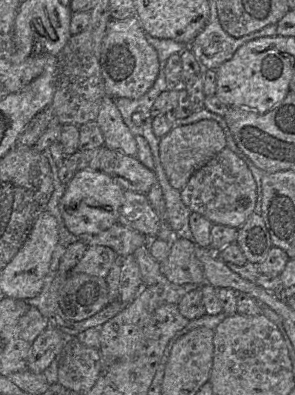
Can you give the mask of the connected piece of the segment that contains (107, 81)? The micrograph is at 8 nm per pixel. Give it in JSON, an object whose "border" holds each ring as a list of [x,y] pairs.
{"border":[[[135,16],[110,20],[102,40],[99,63],[106,93],[113,99],[138,99],[154,84],[159,73],[156,50],[147,42],[140,20]]]}

